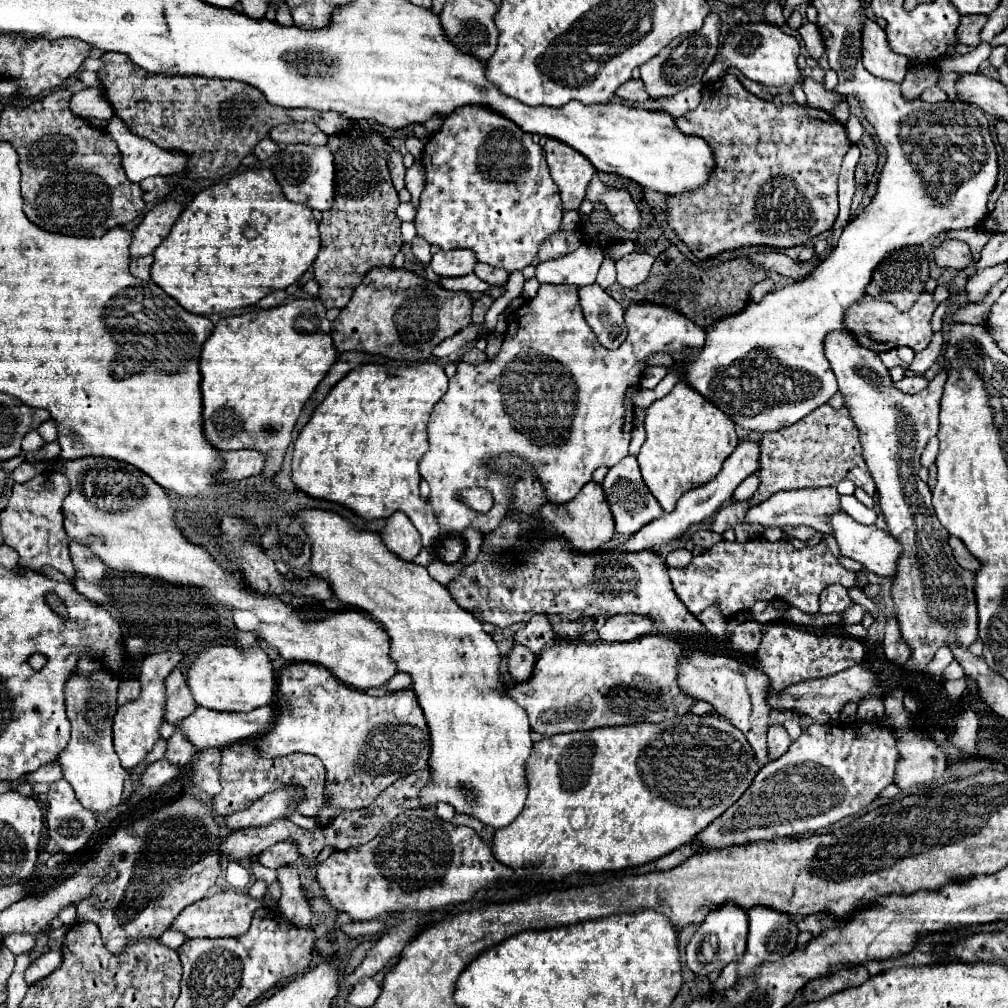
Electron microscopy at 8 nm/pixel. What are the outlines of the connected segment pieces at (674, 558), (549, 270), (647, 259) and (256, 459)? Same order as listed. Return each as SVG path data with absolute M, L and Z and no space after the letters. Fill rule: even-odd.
M680 548L666 556L666 568L680 568L680 566L686 566L690 560L692 560L692 554L688 550Z
M582 244L576 252L540 262L536 266L536 278L540 284L574 284L588 286L596 282L598 268L604 260L604 250L596 244Z
M632 252L624 258L620 258L616 262L618 284L624 288L634 288L634 286L642 284L650 274L652 264L654 264L654 256L650 256L648 252Z
M236 450L236 452L223 452L222 458L226 458L226 472L222 478L228 480L244 480L254 474L258 474L264 468L264 452L254 450Z

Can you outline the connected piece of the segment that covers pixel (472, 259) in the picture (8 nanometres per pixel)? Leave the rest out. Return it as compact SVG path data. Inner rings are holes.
M440 250L432 256L432 270L438 276L464 276L470 274L476 266L476 254L472 250Z

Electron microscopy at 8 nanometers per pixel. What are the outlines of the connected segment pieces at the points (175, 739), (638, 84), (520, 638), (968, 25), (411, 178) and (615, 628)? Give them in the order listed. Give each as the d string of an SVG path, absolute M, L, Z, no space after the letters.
M176 728L176 732L168 738L168 752L166 758L178 766L184 766L192 754L196 750L192 748L192 744L188 744L188 740L184 740L184 732L180 732L180 728Z
M628 80L624 82L616 94L622 98L622 100L634 100L634 102L646 102L650 100L646 88L644 88L644 82L642 80Z
M536 614L536 616L532 616L530 622L526 622L526 626L524 626L522 630L516 632L514 642L516 642L516 644L524 644L530 652L538 654L544 646L552 644L554 638L556 638L556 634L554 634L554 630L552 630L550 616Z
M962 16L960 26L956 30L956 40L966 46L978 46L980 44L980 30L986 24L986 16Z
M414 162L408 170L406 170L406 188L412 194L412 202L418 208L418 198L422 194L424 188L424 166L420 162Z
M610 616L598 630L604 642L630 642L652 632L652 622L646 616Z

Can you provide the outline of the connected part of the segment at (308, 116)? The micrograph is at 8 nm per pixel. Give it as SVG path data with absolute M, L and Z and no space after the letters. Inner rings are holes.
M108 52L100 58L104 62L98 78L102 82L104 98L112 104L114 114L128 126L132 134L148 138L158 147L182 150L188 155L186 176L190 178L218 178L234 172L240 162L252 154L252 148L268 138L268 132L282 122L314 122L326 134L344 132L350 122L336 112L288 110L268 104L264 94L250 84L236 80L210 80L200 76L150 76L136 68L124 54ZM156 130L162 132L156 142Z

